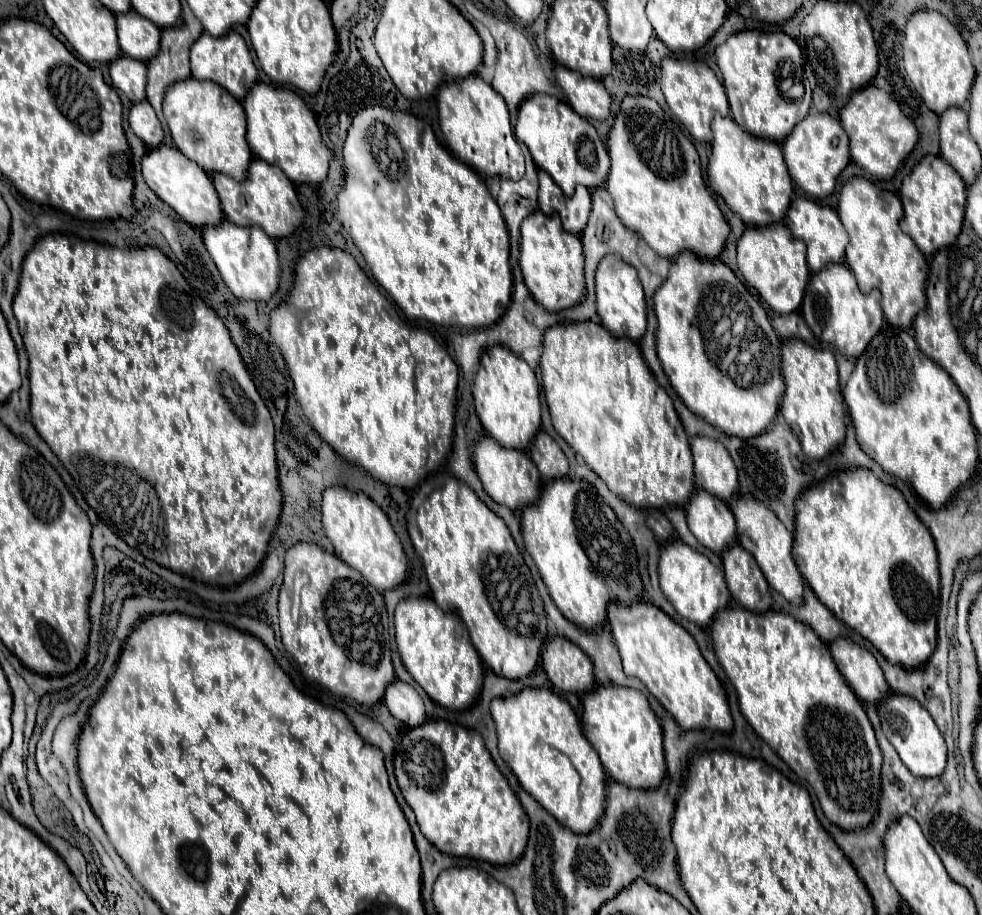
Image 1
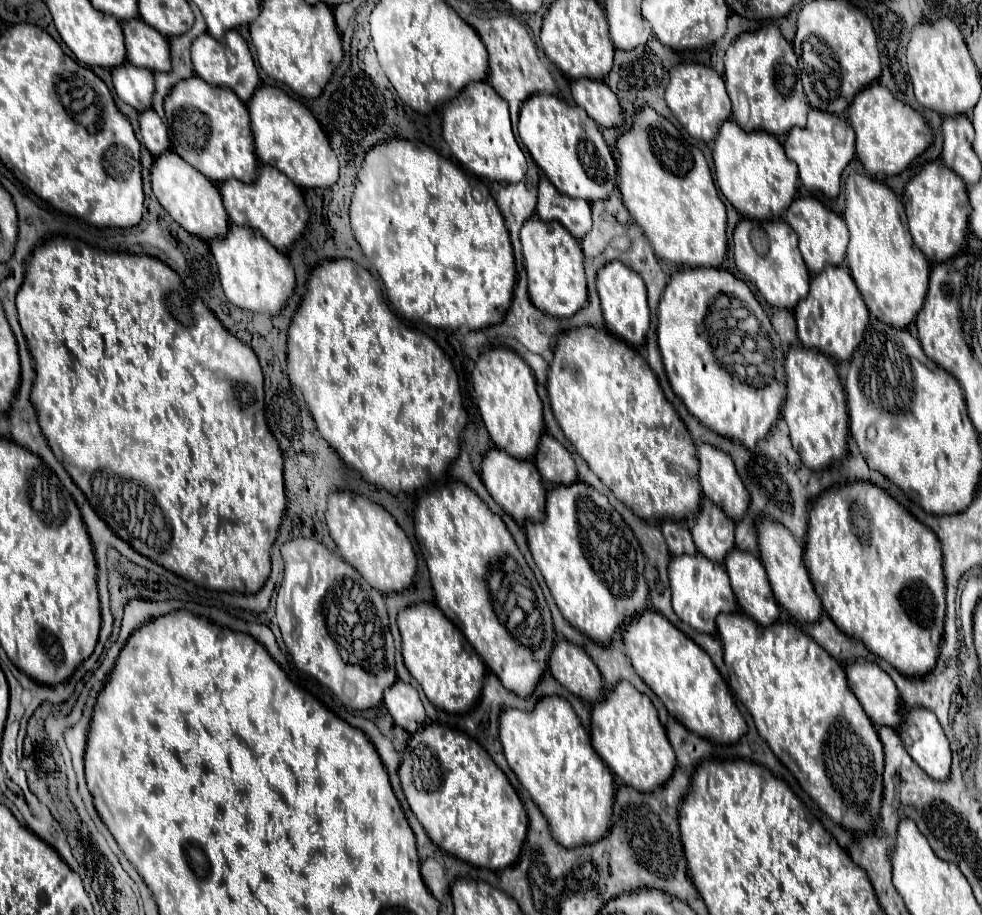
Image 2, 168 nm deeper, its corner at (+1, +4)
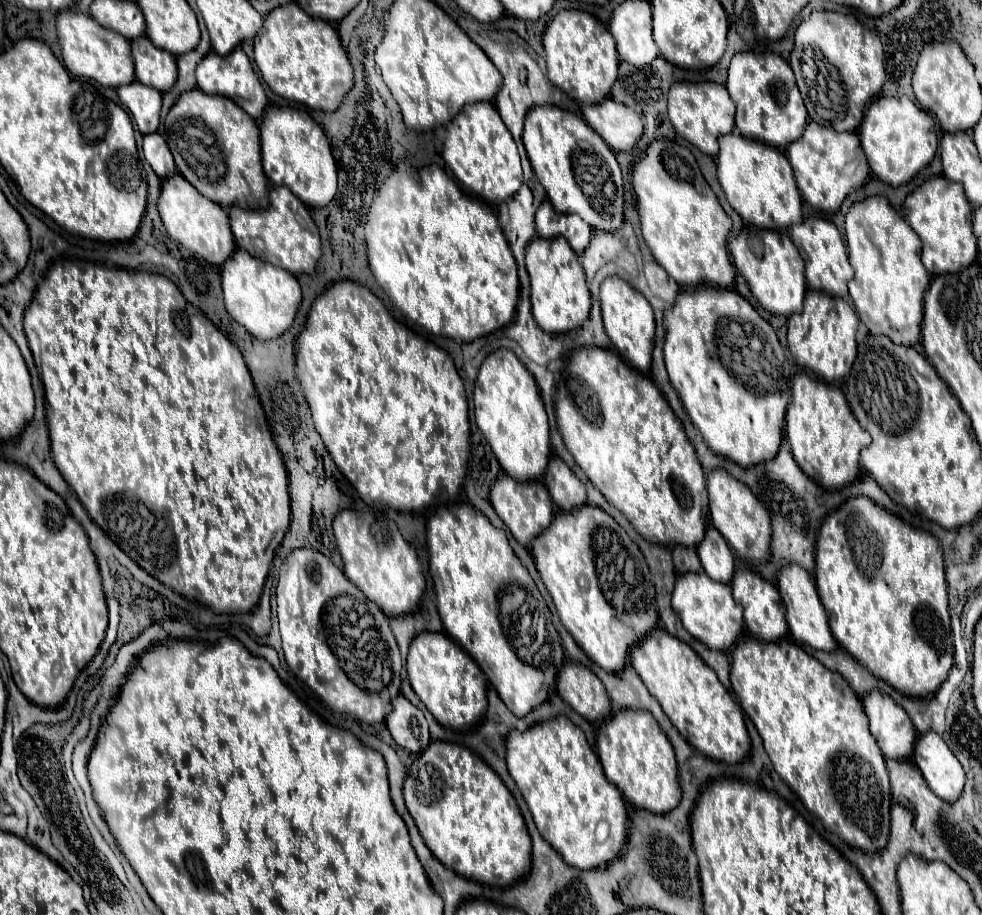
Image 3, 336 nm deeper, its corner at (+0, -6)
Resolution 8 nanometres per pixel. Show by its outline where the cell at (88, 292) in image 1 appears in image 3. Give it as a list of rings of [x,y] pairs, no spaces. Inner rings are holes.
[[[66,259],[48,268],[44,280],[36,288],[34,300],[24,312],[24,332],[36,358],[42,360],[42,380],[46,390],[46,422],[50,428],[50,448],[56,468],[80,498],[90,518],[106,530],[106,534],[150,576],[162,580],[174,592],[198,600],[218,614],[250,612],[262,594],[272,558],[290,524],[288,474],[282,456],[272,440],[262,404],[248,370],[248,364],[238,350],[200,310],[190,322],[188,302],[172,280],[152,272],[128,272],[122,268],[104,268],[92,262]]]

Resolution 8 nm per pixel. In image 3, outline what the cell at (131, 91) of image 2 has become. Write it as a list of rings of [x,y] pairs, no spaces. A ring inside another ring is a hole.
[[[134,80],[132,84],[124,84],[118,88],[118,98],[128,108],[142,134],[158,130],[162,94],[156,88],[148,88]]]

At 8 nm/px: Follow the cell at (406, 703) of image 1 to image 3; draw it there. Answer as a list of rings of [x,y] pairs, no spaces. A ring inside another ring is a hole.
[[[402,694],[392,700],[392,712],[386,716],[386,726],[388,726],[392,738],[396,740],[398,746],[402,746],[402,748],[406,748],[408,752],[414,752],[414,754],[424,750],[424,744],[428,742],[428,732],[426,732],[428,730],[428,724],[426,724],[426,718]],[[412,718],[416,718],[418,720],[418,726],[422,728],[420,738],[416,738],[412,734]]]

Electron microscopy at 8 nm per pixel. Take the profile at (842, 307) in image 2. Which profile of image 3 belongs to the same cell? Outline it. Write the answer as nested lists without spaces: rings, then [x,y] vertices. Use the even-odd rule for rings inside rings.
[[[808,290],[804,300],[804,312],[798,318],[794,314],[788,318],[790,354],[796,358],[796,364],[800,364],[802,370],[814,372],[824,382],[836,382],[850,372],[852,362],[856,360],[858,324],[860,320],[856,316],[856,310],[848,300],[840,296],[826,296],[824,292]]]

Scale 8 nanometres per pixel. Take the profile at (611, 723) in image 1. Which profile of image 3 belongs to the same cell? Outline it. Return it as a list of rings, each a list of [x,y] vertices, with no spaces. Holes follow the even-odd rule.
[[[624,708],[618,714],[612,714],[598,728],[596,748],[606,778],[618,786],[628,802],[658,814],[666,814],[678,806],[680,788],[676,756],[672,744],[650,712]]]

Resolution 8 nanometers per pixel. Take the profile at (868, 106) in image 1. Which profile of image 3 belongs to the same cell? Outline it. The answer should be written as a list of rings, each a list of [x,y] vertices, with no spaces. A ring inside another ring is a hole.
[[[886,96],[874,100],[858,126],[858,138],[872,174],[890,186],[900,186],[914,178],[918,170],[932,162],[938,148],[934,120],[906,96],[902,100]]]

